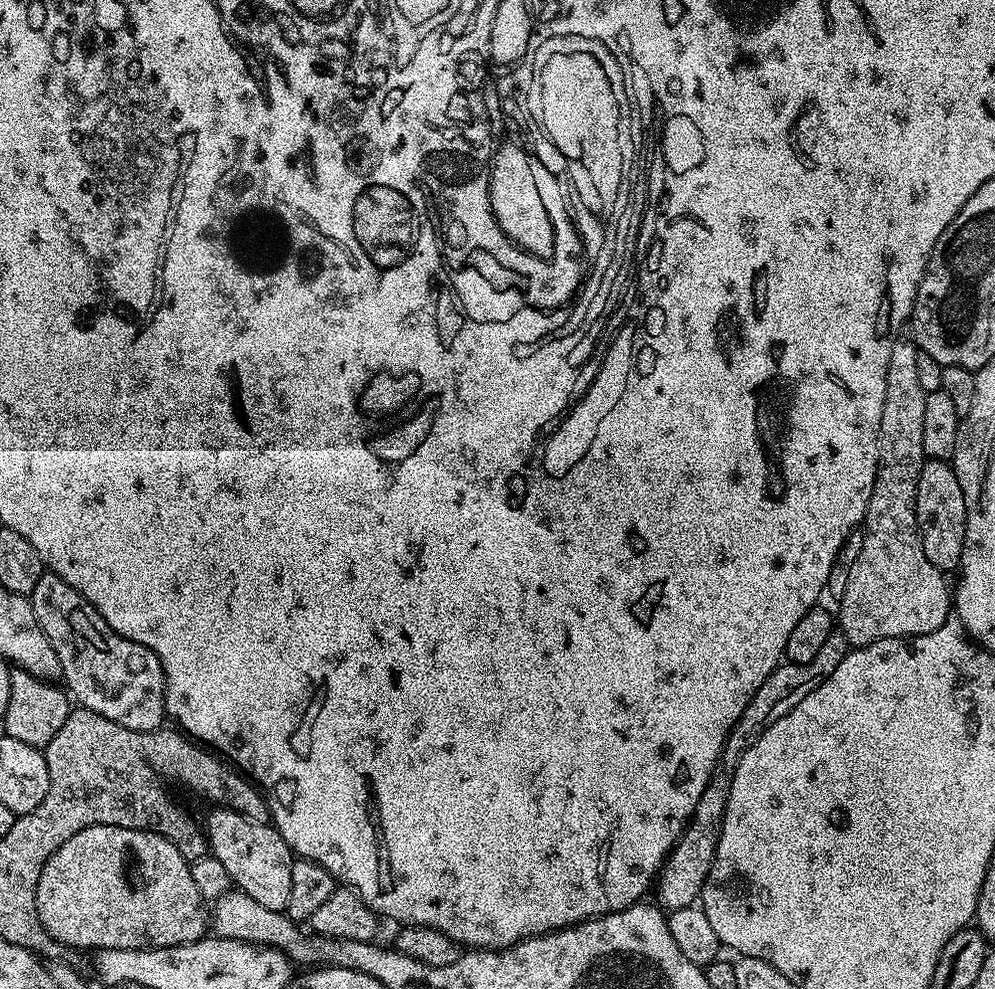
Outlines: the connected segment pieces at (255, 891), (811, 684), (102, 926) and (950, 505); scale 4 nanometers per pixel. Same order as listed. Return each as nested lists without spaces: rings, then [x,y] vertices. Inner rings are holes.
[[[219,806],[211,809],[206,824],[207,843],[211,855],[226,866],[226,874],[230,874],[233,885],[246,893],[254,902],[266,906],[266,910],[284,914],[290,902],[290,870],[294,853],[288,843],[281,838],[275,827],[268,824],[255,824],[242,814],[229,808]]]
[[[833,630],[830,638],[826,638],[822,650],[818,650],[818,654],[814,654],[814,658],[810,658],[810,662],[805,664],[781,663],[780,667],[772,671],[770,678],[766,678],[766,682],[762,682],[762,686],[758,686],[758,690],[754,694],[754,698],[750,698],[742,718],[738,718],[731,734],[728,735],[728,740],[724,743],[724,750],[720,754],[720,763],[712,771],[712,779],[708,781],[706,790],[702,790],[700,801],[696,804],[691,820],[684,825],[684,833],[676,841],[671,854],[658,873],[654,896],[656,892],[657,898],[655,897],[655,899],[661,909],[685,908],[699,901],[700,892],[704,889],[704,883],[716,857],[716,847],[720,837],[720,821],[724,818],[728,791],[732,785],[736,764],[753,740],[761,736],[774,722],[778,722],[778,718],[782,718],[782,714],[790,714],[790,710],[794,710],[794,706],[798,706],[798,702],[802,702],[802,698],[806,698],[806,694],[810,694],[810,690],[814,690],[823,680],[830,678],[830,674],[834,674],[838,662],[842,662],[842,658],[846,658],[849,650],[850,645],[843,632]]]
[[[95,824],[89,828],[78,830],[74,838],[62,842],[54,854],[42,866],[40,877],[38,878],[38,894],[36,895],[36,905],[40,911],[40,921],[42,926],[48,931],[59,944],[72,948],[165,948],[166,946],[182,946],[195,940],[205,939],[207,930],[210,928],[210,912],[206,907],[206,901],[200,897],[198,886],[194,886],[192,877],[192,865],[174,842],[170,842],[164,836],[159,836],[157,832],[150,832],[142,828],[123,828],[122,826],[106,826],[105,824]]]
[[[925,459],[918,474],[916,531],[920,534],[922,550],[926,550],[926,558],[930,558],[936,568],[945,574],[951,573],[951,568],[952,571],[959,569],[966,542],[966,498],[958,474],[947,460]]]

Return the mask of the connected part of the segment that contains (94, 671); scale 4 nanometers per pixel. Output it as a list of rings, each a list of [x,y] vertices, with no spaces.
[[[45,571],[38,578],[38,586],[34,586],[30,599],[34,618],[38,618],[38,626],[42,626],[46,638],[50,638],[50,646],[54,646],[54,654],[58,654],[63,683],[79,707],[94,710],[94,714],[110,718],[110,722],[131,732],[154,732],[165,723],[164,671],[154,650],[122,638],[122,634],[108,625],[106,618],[98,614],[98,610],[86,597],[78,594],[78,590],[71,588],[62,577],[52,572]]]

